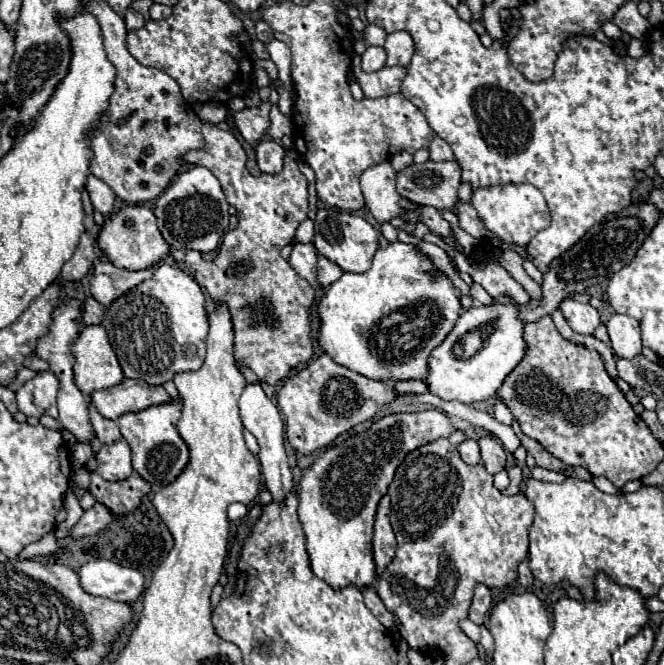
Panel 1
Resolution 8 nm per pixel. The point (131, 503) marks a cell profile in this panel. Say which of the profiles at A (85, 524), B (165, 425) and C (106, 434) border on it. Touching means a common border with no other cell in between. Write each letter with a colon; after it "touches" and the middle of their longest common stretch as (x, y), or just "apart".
A: touches (107, 508)
B: touches (144, 480)
C: apart

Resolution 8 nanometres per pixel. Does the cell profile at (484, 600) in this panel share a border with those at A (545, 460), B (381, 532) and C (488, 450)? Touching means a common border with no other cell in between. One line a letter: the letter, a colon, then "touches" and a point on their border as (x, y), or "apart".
A: apart
B: apart
C: apart

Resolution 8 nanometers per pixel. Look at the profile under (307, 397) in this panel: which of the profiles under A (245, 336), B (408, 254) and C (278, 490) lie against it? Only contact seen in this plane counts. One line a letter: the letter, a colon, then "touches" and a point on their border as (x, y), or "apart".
A: touches (294, 371)
B: touches (351, 369)
C: touches (280, 416)

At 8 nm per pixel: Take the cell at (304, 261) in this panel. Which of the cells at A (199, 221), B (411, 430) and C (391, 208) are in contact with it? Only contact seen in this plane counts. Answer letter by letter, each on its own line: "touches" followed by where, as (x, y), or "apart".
A: apart
B: apart
C: apart

